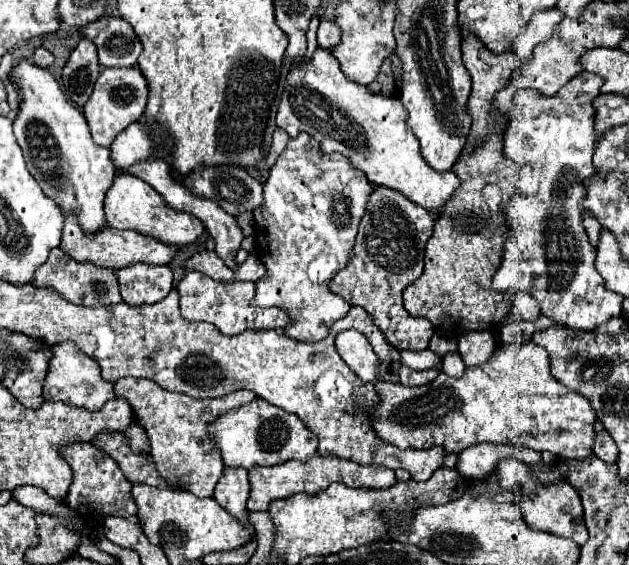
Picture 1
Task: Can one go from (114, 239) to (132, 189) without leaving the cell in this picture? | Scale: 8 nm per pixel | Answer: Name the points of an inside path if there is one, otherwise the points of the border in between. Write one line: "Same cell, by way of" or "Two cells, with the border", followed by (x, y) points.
Two cells, with the border (108, 225), (117, 230), (138, 232), (179, 248)

